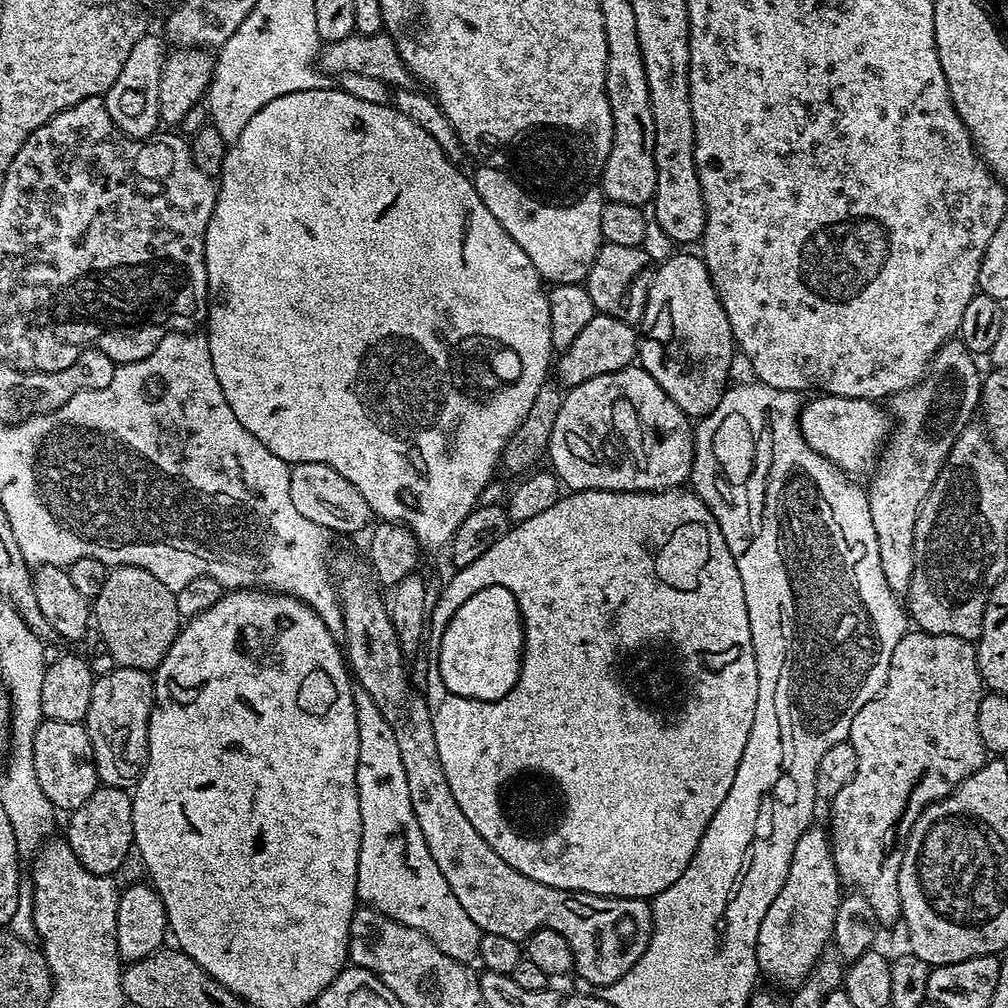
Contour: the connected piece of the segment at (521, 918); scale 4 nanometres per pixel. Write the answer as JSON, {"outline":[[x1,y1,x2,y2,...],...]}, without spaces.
{"outline":[[340,552,331,557,330,575,336,585,336,594,340,597,340,609,344,619,342,633,342,651,350,669,350,675,358,685,359,691,370,694,374,698,374,706,382,710,382,718,390,722,390,730,394,730,394,739,398,742,398,754,402,757,402,770,406,770,406,787,410,789,410,806,414,806,414,818,418,818,418,826,422,826,422,838,426,838,426,846,430,850,430,858,438,862,438,870,442,870,442,878,450,882,450,890,454,890,454,898,462,902,462,910,474,918,481,933,502,934,502,938,527,940,530,934,545,928,558,930,566,942,570,942,570,950,574,950,575,975,580,975,588,984,607,986,618,982,638,958,646,950,652,937,652,905,647,899,626,900,619,896,591,896,585,892,567,892,554,886,546,886,542,882,534,882,534,878,526,878,526,874,518,874,514,866,510,866,470,826,470,818,462,814,462,806,454,799,450,791,450,782,446,782,446,770,442,770,442,758,438,758,438,741,434,739,432,712,428,708,425,693,415,692,408,681,408,672,404,669,406,658,398,646,398,634,394,634,394,626,390,622,390,614,386,614,383,595,378,591,370,570,360,562,352,552]]}

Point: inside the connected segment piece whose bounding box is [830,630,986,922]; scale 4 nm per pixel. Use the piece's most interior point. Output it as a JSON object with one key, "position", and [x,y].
{"position":[917,739]}

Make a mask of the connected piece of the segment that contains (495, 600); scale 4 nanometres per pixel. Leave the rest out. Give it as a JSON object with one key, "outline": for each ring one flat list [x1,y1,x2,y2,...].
{"outline":[[483,587,462,602,446,630,438,637,439,683,445,691,468,700,498,701,517,684,523,668,523,612,506,587]]}

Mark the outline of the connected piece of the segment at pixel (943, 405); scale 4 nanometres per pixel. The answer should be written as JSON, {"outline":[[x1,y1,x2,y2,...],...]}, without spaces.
{"outline":[[959,338,947,340,936,352,936,357,928,365,928,371,917,384,891,397,890,416,894,427,876,461,866,485,868,505,870,506,870,522,874,522,874,538,878,538,878,558,882,562,882,574,886,574,889,593,907,593,910,578,914,574,914,526,918,522,918,514,926,494,930,494,930,486,938,478,958,434,973,423,972,415,977,415,980,407,980,385,982,372,976,369,977,357,966,350]]}

